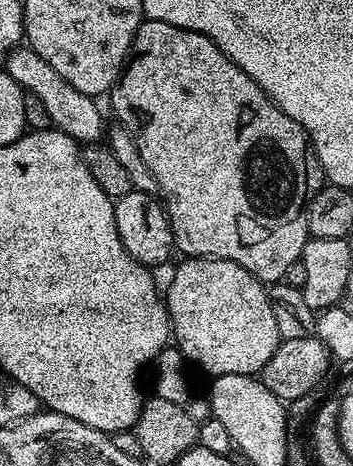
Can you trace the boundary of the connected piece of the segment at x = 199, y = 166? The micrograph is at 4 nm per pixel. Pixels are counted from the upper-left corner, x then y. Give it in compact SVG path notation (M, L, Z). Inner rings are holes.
M146 20L138 27L134 37L132 57L125 63L122 73L118 75L117 83L112 91L113 98L114 114L118 117L115 119L125 126L126 131L134 138L144 163L148 164L152 176L156 178L157 193L166 207L166 215L170 218L177 253L188 258L232 260L263 284L281 283L286 277L288 268L292 268L292 264L296 264L301 259L304 244L310 238L306 207L324 185L322 165L318 163L318 157L314 155L314 148L310 144L310 138L304 127L296 120L292 120L292 116L284 113L262 91L260 84L256 84L256 80L252 80L248 72L240 69L212 39L195 30L185 30L167 22Z

